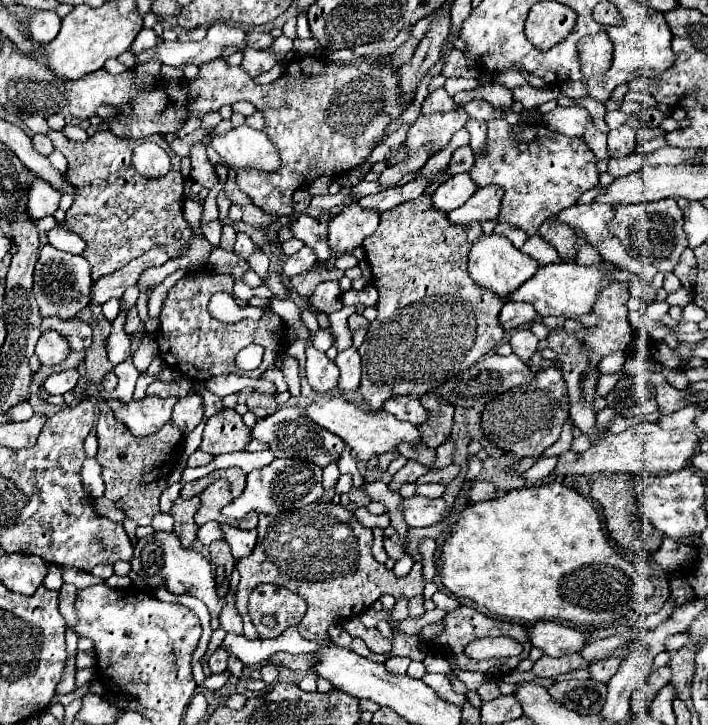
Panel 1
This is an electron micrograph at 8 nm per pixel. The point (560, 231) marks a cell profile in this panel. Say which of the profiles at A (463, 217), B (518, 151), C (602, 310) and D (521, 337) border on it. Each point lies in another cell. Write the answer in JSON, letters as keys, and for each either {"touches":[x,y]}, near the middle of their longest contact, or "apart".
{"A":"apart","B":{"touches":[542,223]},"C":"apart","D":"apart"}

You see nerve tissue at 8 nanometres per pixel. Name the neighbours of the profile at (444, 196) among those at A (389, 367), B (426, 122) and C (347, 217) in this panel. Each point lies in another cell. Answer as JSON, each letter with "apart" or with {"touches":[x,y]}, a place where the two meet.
{"A":{"touches":[435,207]},"B":"apart","C":"apart"}

